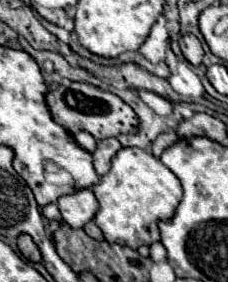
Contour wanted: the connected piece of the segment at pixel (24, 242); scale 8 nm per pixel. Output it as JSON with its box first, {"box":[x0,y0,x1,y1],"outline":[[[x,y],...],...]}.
{"box":[17,233,41,263],"outline":[[[21,233],[21,235],[17,237],[17,247],[19,247],[21,255],[23,255],[27,261],[31,261],[31,263],[39,263],[39,261],[41,261],[41,253],[39,253],[37,245],[33,243],[33,239],[31,239],[27,233]]]}

